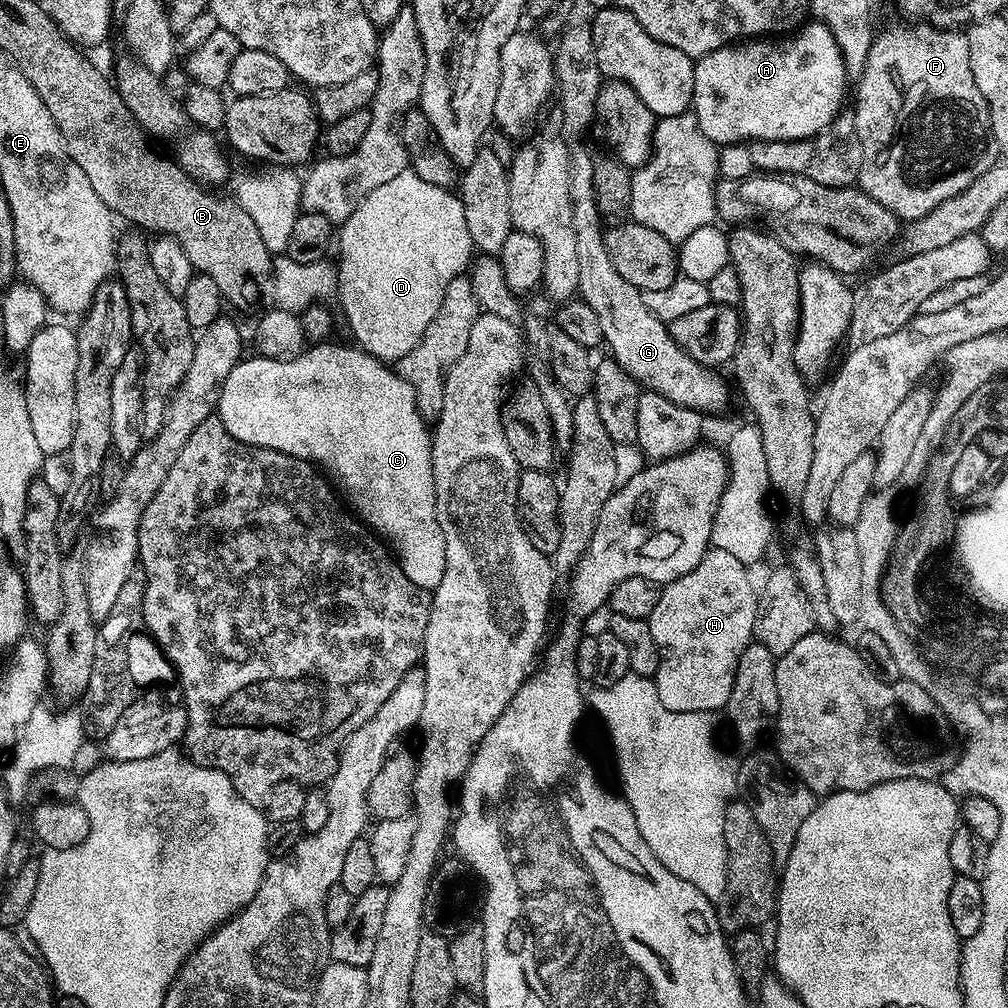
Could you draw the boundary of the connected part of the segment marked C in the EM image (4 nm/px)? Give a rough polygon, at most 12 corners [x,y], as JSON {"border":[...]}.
{"border":[[325,342],[230,370],[231,436],[309,461],[414,586],[446,574],[416,390]]}

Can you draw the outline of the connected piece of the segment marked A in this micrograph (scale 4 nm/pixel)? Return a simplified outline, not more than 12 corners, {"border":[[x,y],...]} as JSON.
{"border":[[825,24],[695,61],[717,146],[805,140],[850,84]]}

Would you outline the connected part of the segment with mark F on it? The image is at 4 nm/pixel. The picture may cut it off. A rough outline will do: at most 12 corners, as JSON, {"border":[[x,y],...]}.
{"border":[[883,29],[858,186],[914,222],[997,164],[968,37]]}

